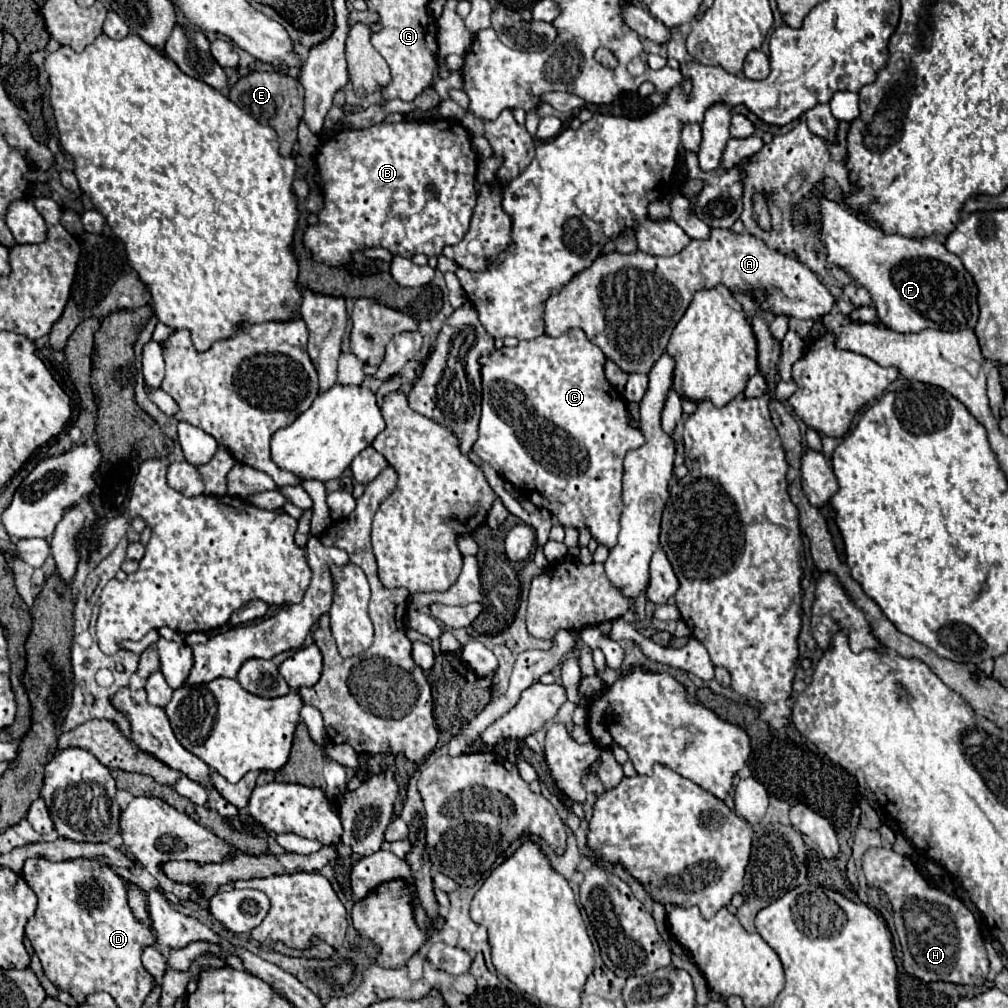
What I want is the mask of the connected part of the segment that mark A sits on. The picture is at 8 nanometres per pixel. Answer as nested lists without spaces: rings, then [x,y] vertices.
[[[712,228],[710,230],[710,236],[706,238],[706,240],[692,240],[682,252],[678,252],[678,254],[674,254],[674,256],[652,256],[652,254],[646,254],[646,252],[640,252],[640,250],[636,250],[636,252],[632,252],[632,254],[622,254],[622,252],[618,252],[618,250],[614,250],[612,254],[600,254],[596,260],[594,260],[594,264],[590,264],[590,268],[584,268],[582,272],[578,272],[578,276],[572,276],[572,280],[570,280],[570,284],[564,284],[562,288],[560,288],[560,292],[556,292],[556,294],[552,294],[550,296],[550,300],[546,300],[546,304],[544,304],[544,330],[546,330],[546,334],[548,336],[562,336],[566,330],[570,330],[570,328],[582,328],[584,332],[586,332],[586,336],[604,352],[604,356],[606,358],[610,358],[612,362],[616,362],[624,372],[642,372],[642,374],[648,374],[650,372],[650,368],[654,366],[654,362],[664,354],[664,350],[666,350],[666,344],[668,344],[668,340],[670,340],[670,334],[672,334],[672,330],[674,330],[674,326],[678,324],[678,320],[684,316],[684,312],[686,312],[686,308],[688,308],[688,304],[690,304],[690,300],[692,300],[692,296],[694,296],[694,292],[696,290],[704,290],[704,288],[714,288],[714,286],[718,286],[718,284],[722,284],[722,286],[726,286],[730,292],[742,292],[742,294],[748,294],[750,298],[754,298],[758,304],[760,304],[760,308],[762,310],[766,310],[766,312],[772,312],[772,314],[782,314],[782,316],[790,316],[790,318],[802,318],[802,320],[806,320],[806,318],[812,318],[812,320],[816,320],[816,318],[820,318],[820,316],[824,316],[826,312],[830,312],[832,308],[834,308],[834,296],[830,294],[830,290],[818,280],[818,276],[810,270],[810,268],[806,268],[802,262],[798,262],[798,260],[794,260],[794,258],[790,258],[790,256],[786,256],[786,254],[782,254],[782,252],[778,252],[778,250],[772,250],[772,248],[768,248],[760,238],[756,238],[756,236],[752,236],[752,234],[736,234],[736,232],[732,232],[732,230],[724,230],[724,228]]]

